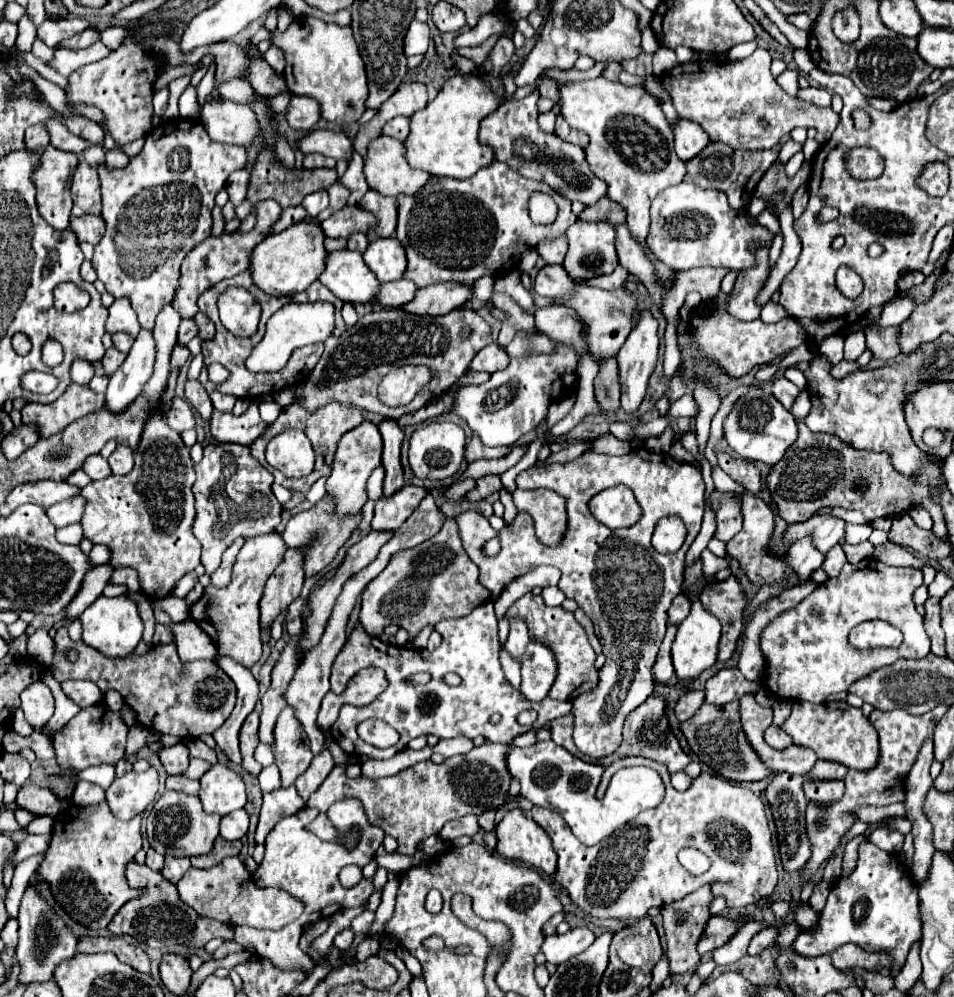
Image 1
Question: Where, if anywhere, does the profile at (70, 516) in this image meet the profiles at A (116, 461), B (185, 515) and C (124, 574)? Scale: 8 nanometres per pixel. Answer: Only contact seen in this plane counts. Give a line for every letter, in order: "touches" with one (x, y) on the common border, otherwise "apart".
A: apart
B: touches (85, 504)
C: apart

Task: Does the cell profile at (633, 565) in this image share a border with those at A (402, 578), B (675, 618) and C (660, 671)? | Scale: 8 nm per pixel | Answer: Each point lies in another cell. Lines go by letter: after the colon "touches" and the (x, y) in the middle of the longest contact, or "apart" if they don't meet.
A: touches (471, 559)
B: touches (669, 608)
C: touches (656, 656)

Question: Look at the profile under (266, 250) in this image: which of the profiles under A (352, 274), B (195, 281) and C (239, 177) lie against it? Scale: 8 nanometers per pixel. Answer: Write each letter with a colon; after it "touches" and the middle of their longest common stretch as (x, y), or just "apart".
A: touches (323, 269)
B: touches (251, 251)
C: apart

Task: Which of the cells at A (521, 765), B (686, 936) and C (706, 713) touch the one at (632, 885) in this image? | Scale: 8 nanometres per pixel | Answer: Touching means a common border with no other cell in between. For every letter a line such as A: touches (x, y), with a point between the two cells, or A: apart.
A: touches (570, 827)
B: touches (691, 893)
C: touches (729, 779)

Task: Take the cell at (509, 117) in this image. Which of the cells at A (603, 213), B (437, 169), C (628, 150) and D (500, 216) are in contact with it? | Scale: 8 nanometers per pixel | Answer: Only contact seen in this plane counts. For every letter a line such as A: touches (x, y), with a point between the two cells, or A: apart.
A: touches (597, 202)
B: touches (478, 132)
C: touches (597, 177)
D: touches (553, 188)

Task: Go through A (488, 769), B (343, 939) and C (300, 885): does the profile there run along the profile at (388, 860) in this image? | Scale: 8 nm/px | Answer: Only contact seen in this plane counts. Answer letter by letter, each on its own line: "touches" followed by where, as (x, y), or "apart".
A: touches (404, 854)
B: apart
C: touches (376, 850)

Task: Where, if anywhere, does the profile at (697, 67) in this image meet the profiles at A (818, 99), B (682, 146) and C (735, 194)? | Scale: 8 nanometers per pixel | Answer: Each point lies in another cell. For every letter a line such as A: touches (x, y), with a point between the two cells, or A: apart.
A: touches (812, 103)
B: touches (697, 123)
C: touches (744, 149)

